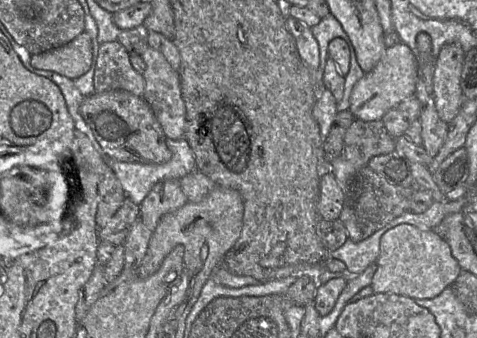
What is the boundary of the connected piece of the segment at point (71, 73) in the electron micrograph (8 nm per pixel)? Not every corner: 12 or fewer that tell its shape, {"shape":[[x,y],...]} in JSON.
{"shape":[[92,41],[69,43],[31,56],[34,68],[75,80],[92,64]]}

